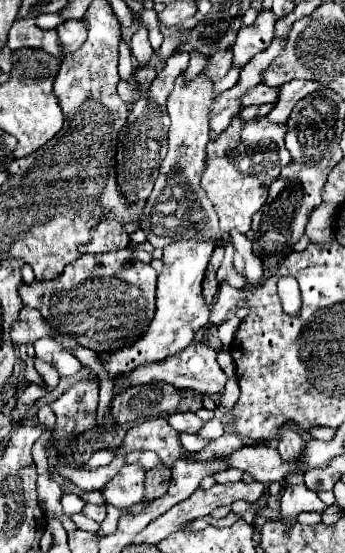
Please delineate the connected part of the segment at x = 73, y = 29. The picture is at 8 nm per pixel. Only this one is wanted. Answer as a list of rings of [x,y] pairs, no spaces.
[[[70,19],[66,23],[60,23],[56,27],[56,33],[58,33],[60,47],[62,47],[62,55],[58,57],[60,63],[66,59],[66,55],[76,51],[86,41],[86,27],[82,19]]]

